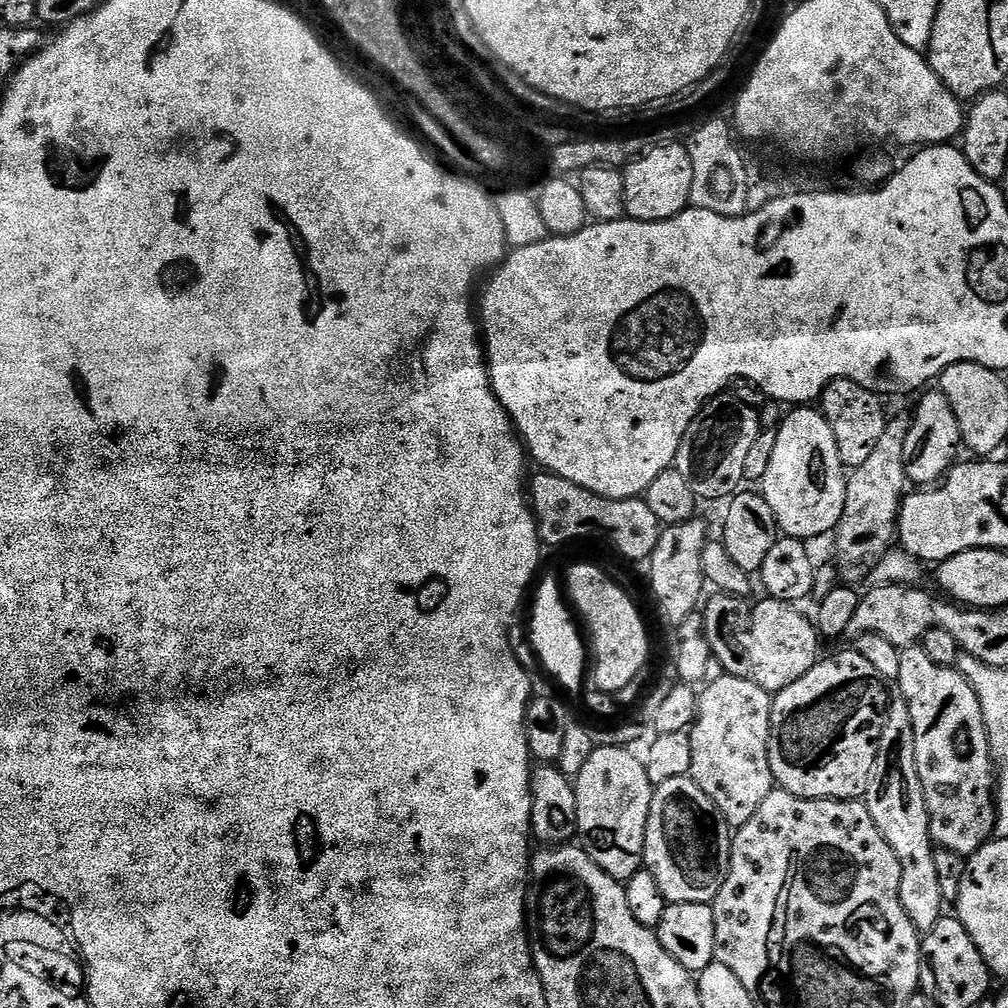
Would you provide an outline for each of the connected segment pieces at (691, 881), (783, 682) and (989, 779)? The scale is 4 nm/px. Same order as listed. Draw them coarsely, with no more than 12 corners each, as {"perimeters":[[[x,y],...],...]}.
{"perimeters":[[[688,776],[655,785],[644,868],[711,904],[733,833]],[[795,603],[751,605],[750,679],[773,694],[821,659]],[[901,651],[932,843],[996,831],[994,765],[963,671]]]}

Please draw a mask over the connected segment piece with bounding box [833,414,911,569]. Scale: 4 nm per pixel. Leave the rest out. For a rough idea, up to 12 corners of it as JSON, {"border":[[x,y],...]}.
{"border":[[893,415],[847,477],[833,537],[841,569],[895,541],[909,415]]}

